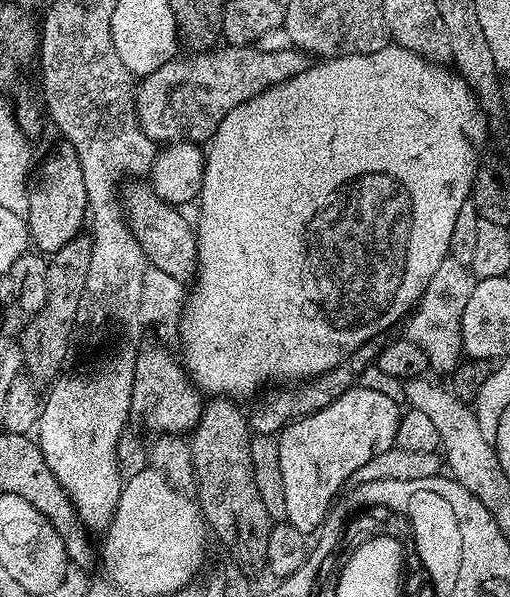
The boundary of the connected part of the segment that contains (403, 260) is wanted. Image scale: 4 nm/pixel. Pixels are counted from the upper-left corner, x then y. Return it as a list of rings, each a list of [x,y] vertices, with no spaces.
[[[395,43],[370,55],[320,59],[309,64],[302,75],[294,75],[262,91],[262,95],[234,107],[234,111],[222,119],[206,149],[204,182],[198,198],[200,222],[197,220],[194,225],[198,276],[187,290],[178,322],[180,341],[184,344],[182,364],[197,389],[229,399],[255,398],[255,393],[267,381],[299,383],[309,377],[317,377],[341,365],[374,335],[391,330],[391,325],[400,316],[403,318],[419,301],[426,291],[426,283],[430,283],[430,275],[434,275],[434,271],[438,271],[438,263],[449,256],[452,236],[458,224],[458,211],[462,211],[472,196],[476,169],[482,160],[480,148],[487,143],[490,134],[488,117],[468,84],[459,73],[443,67],[443,64]]]

